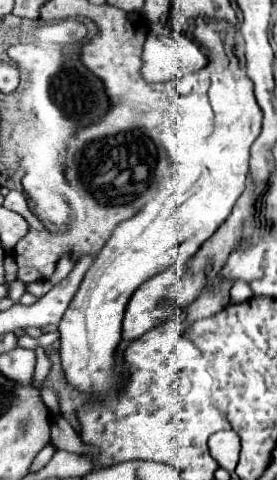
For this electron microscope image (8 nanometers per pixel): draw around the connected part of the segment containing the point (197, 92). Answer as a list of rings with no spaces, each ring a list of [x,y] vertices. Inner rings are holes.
[[[197,21],[187,31],[193,31],[193,35],[209,49],[211,61],[207,67],[193,75],[185,75],[175,85],[175,95],[169,103],[169,115],[171,115],[171,129],[175,139],[175,161],[171,165],[171,173],[163,179],[159,185],[157,195],[131,219],[119,223],[115,231],[111,233],[105,247],[99,251],[95,263],[87,271],[79,291],[75,293],[73,301],[69,303],[69,309],[65,311],[59,333],[61,333],[61,365],[65,371],[67,383],[77,389],[79,393],[85,393],[93,399],[113,393],[119,387],[117,377],[117,363],[115,363],[115,351],[121,341],[121,323],[125,307],[135,293],[135,289],[147,281],[149,277],[165,271],[167,267],[179,263],[185,263],[199,251],[203,245],[203,239],[209,239],[215,233],[215,227],[227,219],[231,213],[231,207],[239,199],[239,195],[245,189],[245,179],[249,171],[249,147],[259,135],[261,127],[261,109],[253,95],[251,79],[245,75],[245,71],[239,67],[239,61],[233,55],[233,47],[237,45],[235,31],[227,23],[215,23],[215,21]]]

